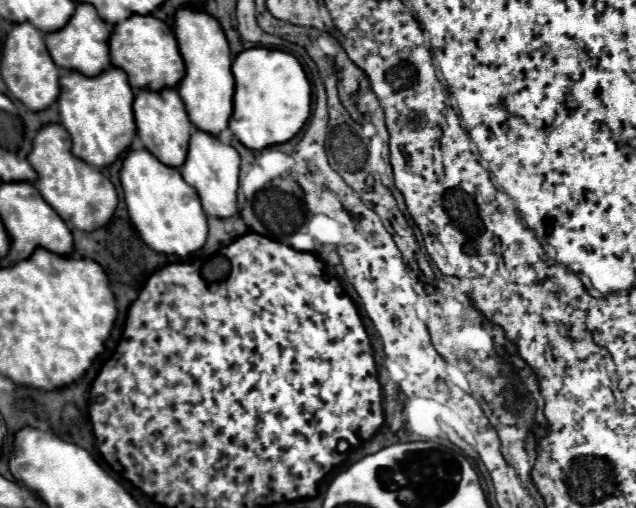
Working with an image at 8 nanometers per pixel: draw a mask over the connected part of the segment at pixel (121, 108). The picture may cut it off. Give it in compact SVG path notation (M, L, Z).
M108 68L96 78L70 70L60 78L60 88L60 120L72 138L72 154L96 168L114 164L136 136L132 118L134 92L128 84L128 76L120 68Z

